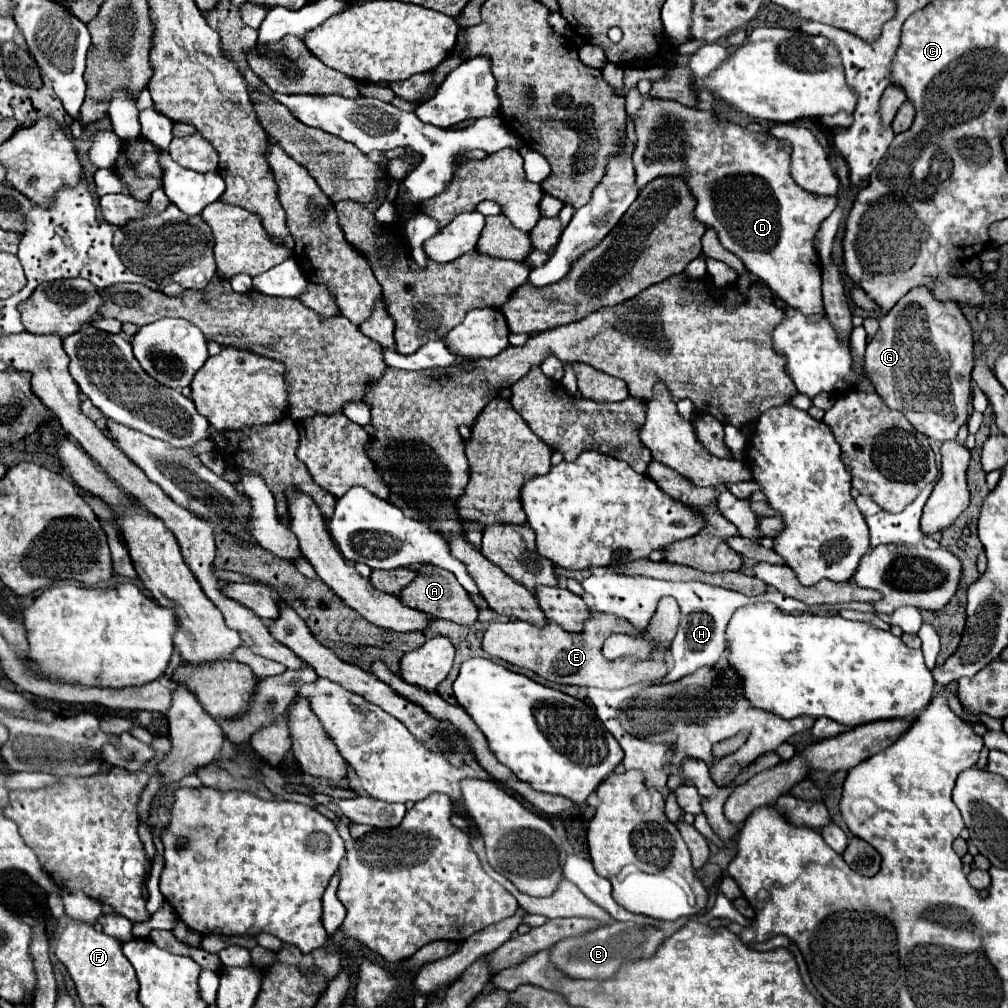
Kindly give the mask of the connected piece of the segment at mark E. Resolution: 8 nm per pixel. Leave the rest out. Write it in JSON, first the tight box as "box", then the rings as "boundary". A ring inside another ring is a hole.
{"box":[483,597,679,689],"boundary":[[[663,597],[645,633],[645,639],[657,641],[657,651],[649,659],[633,659],[631,655],[621,659],[605,659],[601,651],[605,639],[613,633],[633,633],[633,625],[615,615],[605,615],[597,611],[591,613],[583,633],[567,633],[561,627],[557,627],[557,623],[547,623],[543,629],[525,621],[491,623],[483,635],[483,651],[491,659],[501,659],[511,665],[525,667],[537,673],[539,677],[547,679],[549,683],[621,689],[633,683],[657,681],[667,673],[667,651],[671,647],[673,635],[677,633],[677,625],[679,625],[679,605],[673,597]]]}

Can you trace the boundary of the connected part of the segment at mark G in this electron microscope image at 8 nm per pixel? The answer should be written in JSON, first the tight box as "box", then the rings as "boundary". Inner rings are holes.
{"box":[865,287,975,441],"boundary":[[[925,287],[911,289],[897,305],[879,319],[879,333],[867,343],[865,367],[875,383],[877,395],[887,407],[901,411],[907,421],[923,435],[937,441],[957,437],[961,425],[967,423],[967,405],[971,397],[971,371],[975,367],[973,331],[957,303],[937,301]]]}

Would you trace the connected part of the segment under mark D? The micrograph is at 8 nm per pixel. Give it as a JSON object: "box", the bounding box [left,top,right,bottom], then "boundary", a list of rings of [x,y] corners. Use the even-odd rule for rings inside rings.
{"box":[631,95,835,319],"boundary":[[[643,95],[641,119],[635,121],[635,131],[639,141],[631,159],[639,187],[645,187],[659,175],[683,175],[697,199],[695,217],[717,231],[719,241],[727,251],[733,251],[759,281],[767,283],[777,297],[781,297],[789,307],[801,311],[807,319],[825,315],[821,301],[819,257],[813,253],[811,239],[815,237],[821,221],[835,209],[835,197],[815,197],[801,189],[789,175],[791,155],[777,147],[775,137],[769,137],[769,141],[763,143],[739,125],[715,119],[711,111],[691,109],[677,101],[653,99],[649,95]]]}

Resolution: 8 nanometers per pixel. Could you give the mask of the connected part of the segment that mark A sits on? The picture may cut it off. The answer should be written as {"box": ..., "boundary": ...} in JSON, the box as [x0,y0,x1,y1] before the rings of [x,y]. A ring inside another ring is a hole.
{"box":[399,565,479,627],"boundary":[[[423,565],[417,571],[419,571],[419,575],[415,577],[415,581],[411,581],[409,587],[405,587],[401,597],[399,597],[407,607],[413,607],[413,609],[419,609],[419,611],[423,611],[423,613],[427,613],[431,617],[447,619],[447,621],[467,625],[467,627],[471,627],[477,621],[479,609],[471,601],[469,593],[457,583],[453,573],[449,573],[449,571],[441,569],[441,567],[431,567],[431,565]]]}

